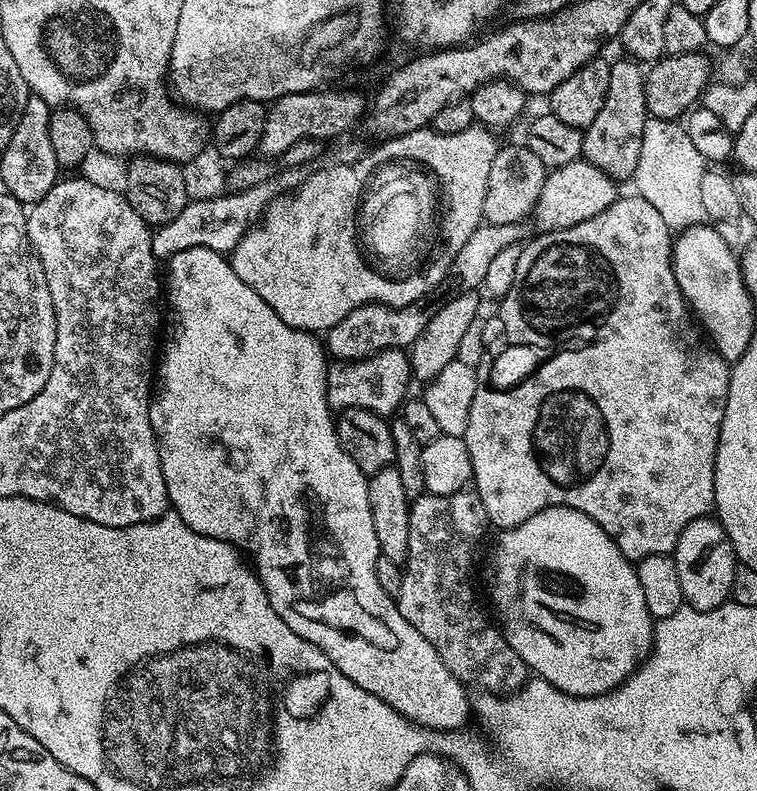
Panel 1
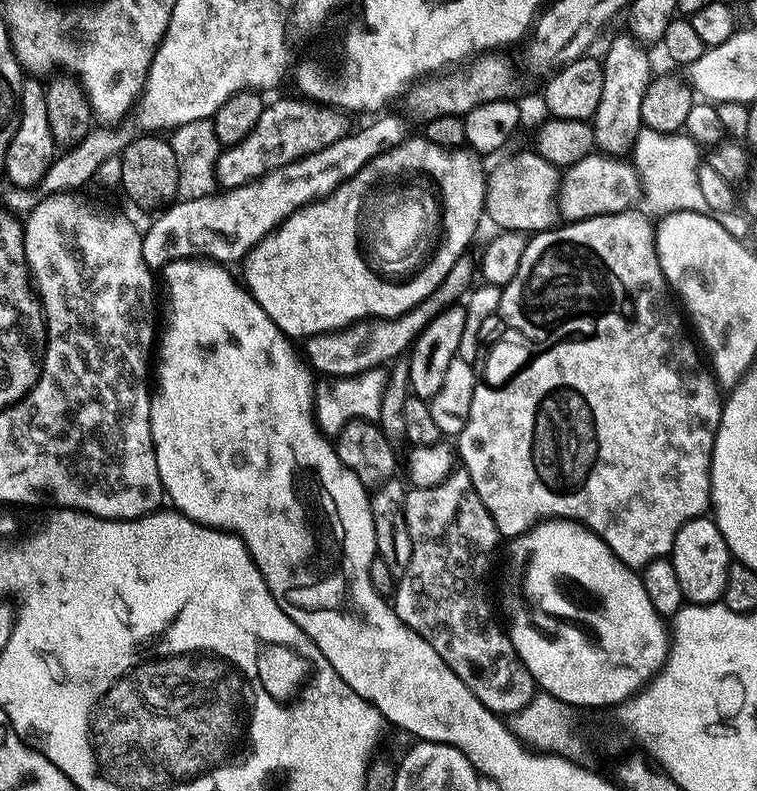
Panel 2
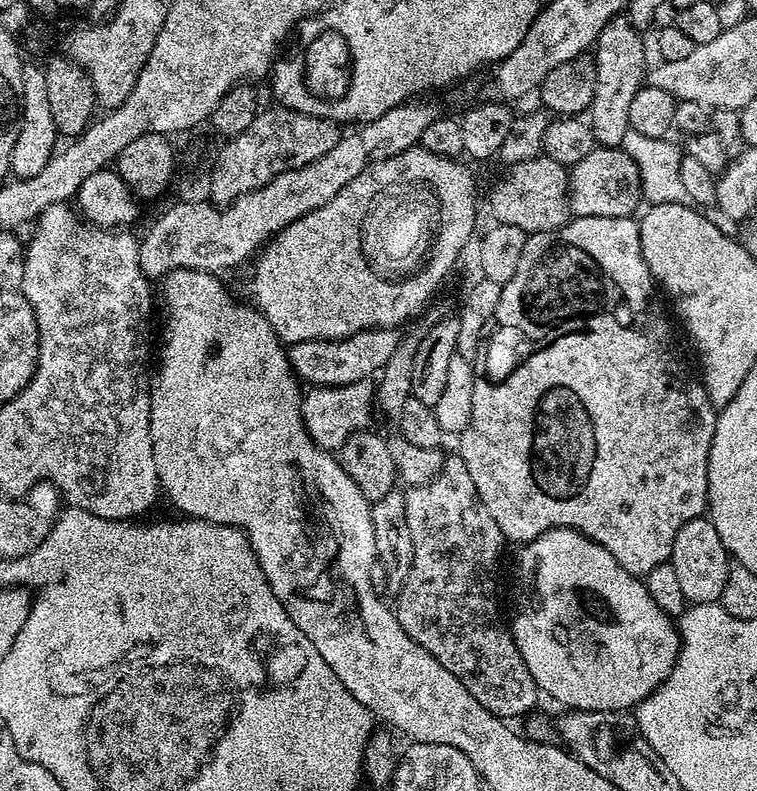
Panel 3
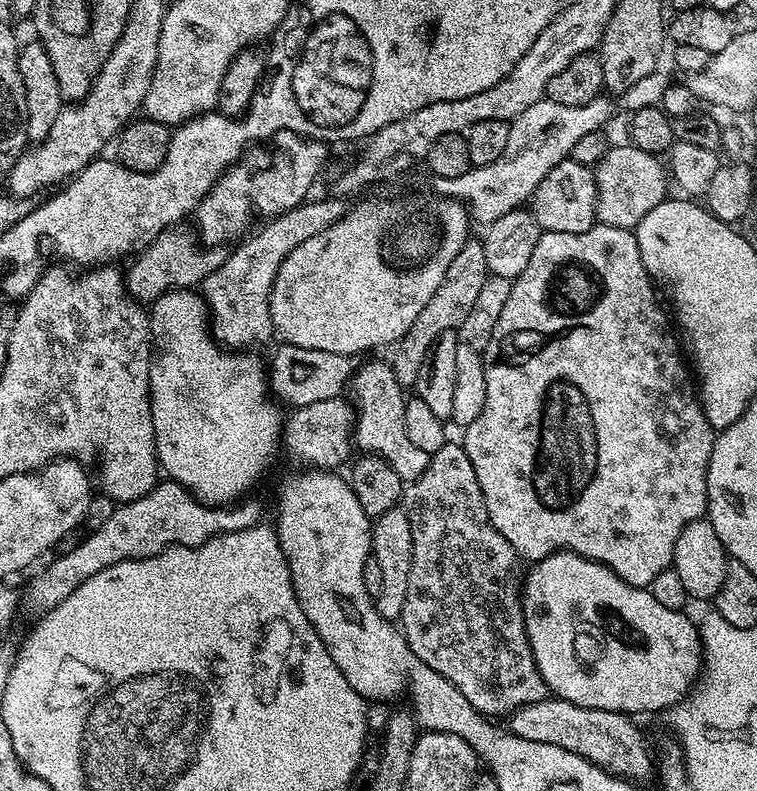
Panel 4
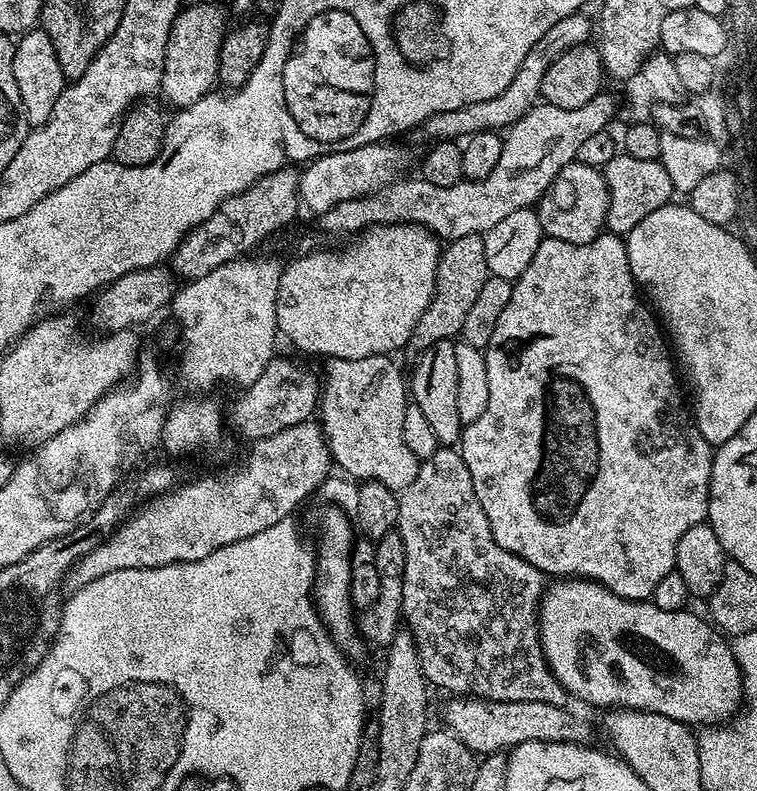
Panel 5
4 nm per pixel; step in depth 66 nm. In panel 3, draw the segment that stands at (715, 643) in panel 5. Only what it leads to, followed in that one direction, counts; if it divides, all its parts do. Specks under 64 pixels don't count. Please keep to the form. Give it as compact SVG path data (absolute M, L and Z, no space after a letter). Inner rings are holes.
M549 528L540 536L527 541L520 552L520 561L516 564L516 617L510 620L510 631L515 640L520 657L526 662L530 674L536 682L536 687L544 692L552 700L557 700L568 710L578 712L619 712L624 708L635 709L649 694L663 682L670 674L670 670L676 664L676 655L680 653L680 633L673 617L667 616L650 598L650 590L646 590L643 579L631 576L630 573L598 542L594 542L589 536L574 531L573 528Z

